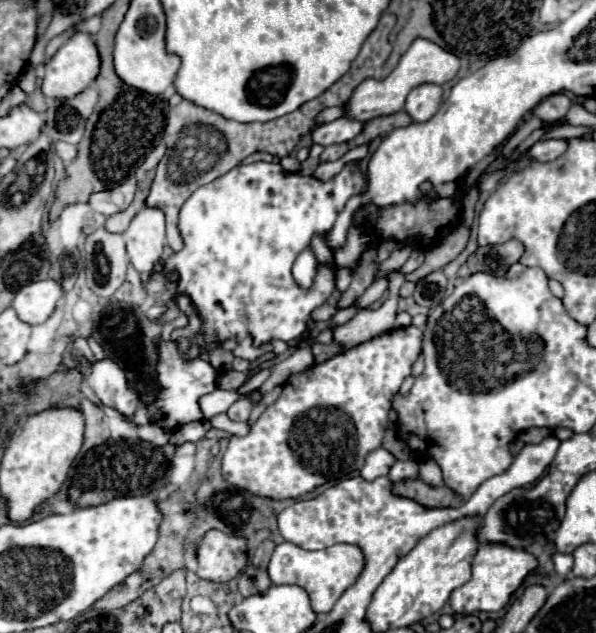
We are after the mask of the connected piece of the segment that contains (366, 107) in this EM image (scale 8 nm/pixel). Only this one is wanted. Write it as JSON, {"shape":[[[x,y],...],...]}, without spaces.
{"shape":[[[416,39],[410,49],[400,57],[396,69],[386,77],[386,79],[364,79],[354,93],[350,95],[350,99],[344,105],[344,117],[366,123],[374,117],[382,117],[382,115],[392,115],[400,109],[404,109],[404,101],[406,95],[422,85],[422,83],[436,83],[436,85],[444,85],[446,81],[450,81],[460,69],[460,59],[448,51],[444,51],[442,47],[438,47],[436,43],[428,41],[428,39]]]}

